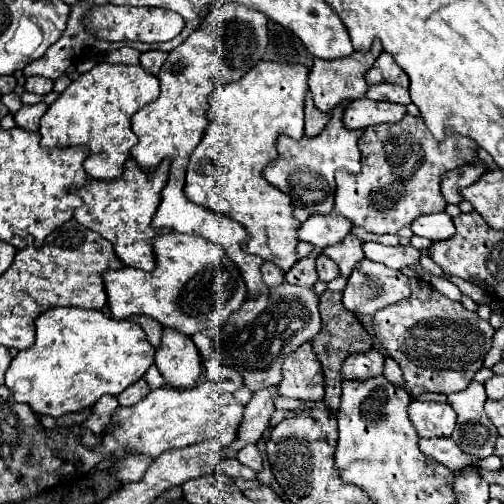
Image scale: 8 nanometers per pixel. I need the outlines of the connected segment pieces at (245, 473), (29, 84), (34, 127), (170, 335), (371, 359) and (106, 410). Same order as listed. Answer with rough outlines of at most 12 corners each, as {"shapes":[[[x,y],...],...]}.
{"shapes":[[[236,459],[218,463],[218,471],[230,477],[256,479],[256,473]],[[28,77],[24,89],[36,95],[52,91],[44,77]],[[46,103],[22,105],[14,113],[18,127],[38,131]],[[164,329],[156,367],[170,387],[190,389],[202,359],[190,337]],[[378,349],[354,353],[344,361],[344,379],[382,375],[384,355]],[[100,397],[82,425],[96,435],[112,425],[116,397]]]}

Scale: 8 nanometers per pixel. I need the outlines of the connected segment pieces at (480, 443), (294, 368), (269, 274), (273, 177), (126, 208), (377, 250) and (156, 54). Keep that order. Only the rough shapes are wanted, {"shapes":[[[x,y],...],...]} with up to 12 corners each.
{"shapes":[[[472,381],[448,395],[458,415],[452,439],[476,461],[494,453],[498,431]],[[312,341],[284,361],[278,393],[324,399],[324,377]],[[262,263],[262,281],[280,285],[284,273],[274,263]],[[346,103],[316,137],[280,135],[264,177],[296,207],[330,213],[334,173],[360,173]],[[130,157],[122,177],[88,179],[76,221],[118,259],[154,269],[150,225],[170,161]],[[364,243],[366,259],[392,269],[412,267],[422,257],[414,247]],[[146,51],[140,55],[140,65],[158,75],[166,61],[164,51]]]}

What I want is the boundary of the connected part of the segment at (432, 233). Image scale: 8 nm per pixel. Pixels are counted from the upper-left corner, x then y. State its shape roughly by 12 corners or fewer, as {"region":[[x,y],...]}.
{"region":[[446,213],[422,215],[410,225],[412,233],[432,243],[454,235]]}

